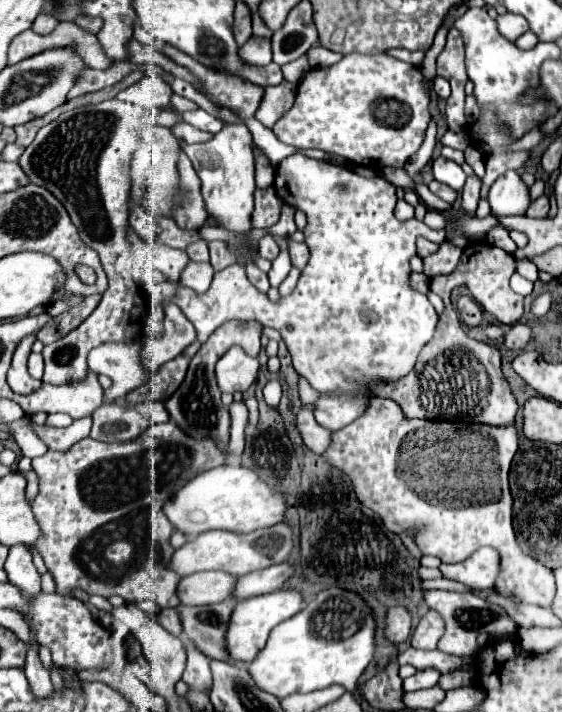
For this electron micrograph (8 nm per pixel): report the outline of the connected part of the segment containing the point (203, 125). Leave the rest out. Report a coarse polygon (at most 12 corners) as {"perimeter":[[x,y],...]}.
{"perimeter":[[201,108],[183,112],[183,120],[199,130],[223,128],[217,118]]}

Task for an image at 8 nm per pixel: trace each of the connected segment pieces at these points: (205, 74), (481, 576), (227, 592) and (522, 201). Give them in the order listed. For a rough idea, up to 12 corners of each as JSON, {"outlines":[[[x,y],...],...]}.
{"outlines":[[[161,44],[161,52],[197,78],[199,92],[239,120],[255,116],[265,94],[237,76],[209,72]],[[483,546],[467,560],[441,564],[445,578],[471,588],[493,588],[501,564]],[[223,570],[181,580],[177,596],[189,606],[233,596],[237,576]],[[517,172],[493,182],[487,200],[495,216],[529,208],[529,188]]]}

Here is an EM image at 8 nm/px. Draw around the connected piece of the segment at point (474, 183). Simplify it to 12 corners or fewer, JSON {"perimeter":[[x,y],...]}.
{"perimeter":[[467,178],[461,192],[461,210],[477,210],[481,180]]}

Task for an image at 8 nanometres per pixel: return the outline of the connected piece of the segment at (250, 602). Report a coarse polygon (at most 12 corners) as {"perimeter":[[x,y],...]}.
{"perimeter":[[297,590],[239,600],[229,654],[251,662],[271,630],[303,608]]}

